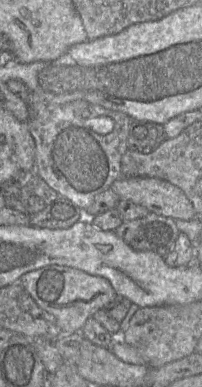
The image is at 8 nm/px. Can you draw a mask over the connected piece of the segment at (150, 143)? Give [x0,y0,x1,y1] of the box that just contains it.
[127,120,166,154]

